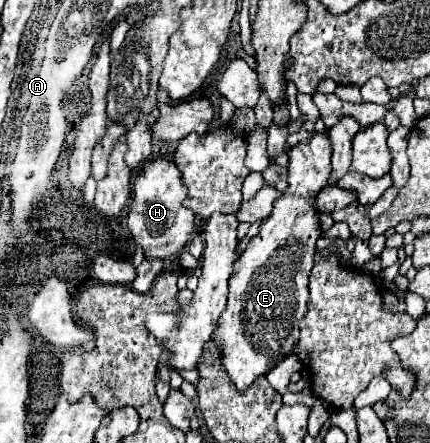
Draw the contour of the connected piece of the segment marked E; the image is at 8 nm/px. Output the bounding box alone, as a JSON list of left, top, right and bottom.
[213,133,331,391]

